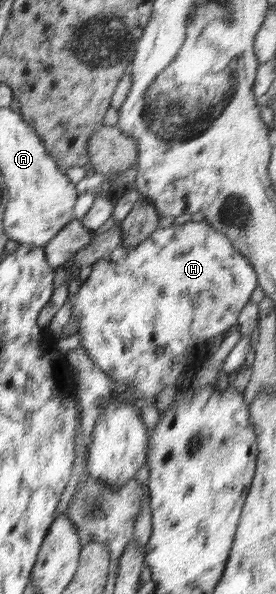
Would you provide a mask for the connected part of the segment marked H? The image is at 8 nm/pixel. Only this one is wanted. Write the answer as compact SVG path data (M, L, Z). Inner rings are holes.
M187 221L182 225L171 225L159 227L138 246L119 245L111 253L103 256L92 264L92 271L84 283L79 283L80 289L72 299L72 317L78 320L78 334L81 336L81 348L90 356L90 360L98 368L101 368L110 378L117 383L128 380L130 382L130 393L135 393L138 398L153 398L156 401L160 391L168 384L181 383L181 374L196 360L196 348L198 344L205 342L208 338L220 336L226 333L231 326L236 325L244 306L249 304L252 292L257 288L257 277L251 262L239 250L236 250L230 239L218 232L208 221Z

